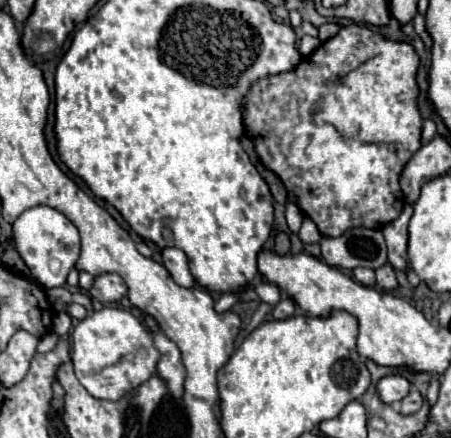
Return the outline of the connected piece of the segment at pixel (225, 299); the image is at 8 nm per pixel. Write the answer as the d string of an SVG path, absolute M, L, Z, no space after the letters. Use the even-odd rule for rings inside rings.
M222 294L220 296L220 300L214 304L214 310L218 310L218 312L226 312L226 310L230 310L234 304L238 302L238 296L236 294Z

